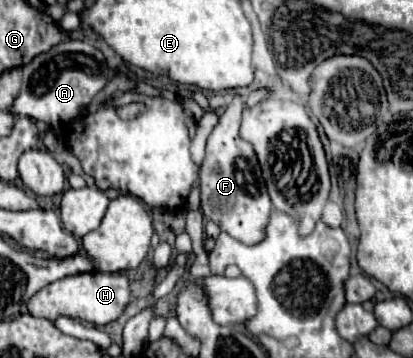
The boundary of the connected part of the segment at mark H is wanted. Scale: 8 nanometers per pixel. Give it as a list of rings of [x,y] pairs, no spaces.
[[[89,272],[89,274],[65,276],[49,286],[45,286],[29,300],[27,306],[35,318],[57,320],[59,316],[67,316],[67,318],[91,322],[95,326],[105,326],[105,324],[117,320],[129,302],[131,302],[131,286],[129,286],[127,276]]]

